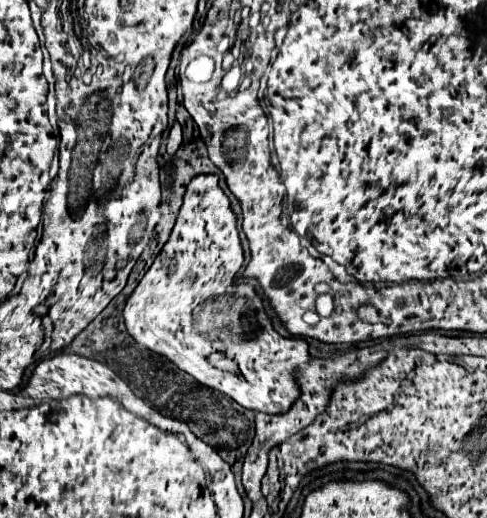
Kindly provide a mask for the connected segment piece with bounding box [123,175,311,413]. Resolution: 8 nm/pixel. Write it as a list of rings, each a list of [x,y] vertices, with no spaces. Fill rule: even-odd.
[[[199,175],[187,185],[183,207],[169,241],[125,305],[125,325],[139,345],[145,345],[151,351],[167,357],[179,369],[193,375],[201,385],[229,395],[247,409],[263,413],[285,413],[297,399],[293,369],[297,369],[299,363],[309,363],[309,345],[303,339],[281,337],[265,317],[263,301],[253,291],[253,287],[245,283],[235,285],[235,275],[243,265],[243,249],[235,227],[235,213],[231,211],[229,199],[217,181],[217,175]],[[211,353],[225,353],[229,359],[233,359],[235,367],[231,371],[213,367],[209,363]]]

